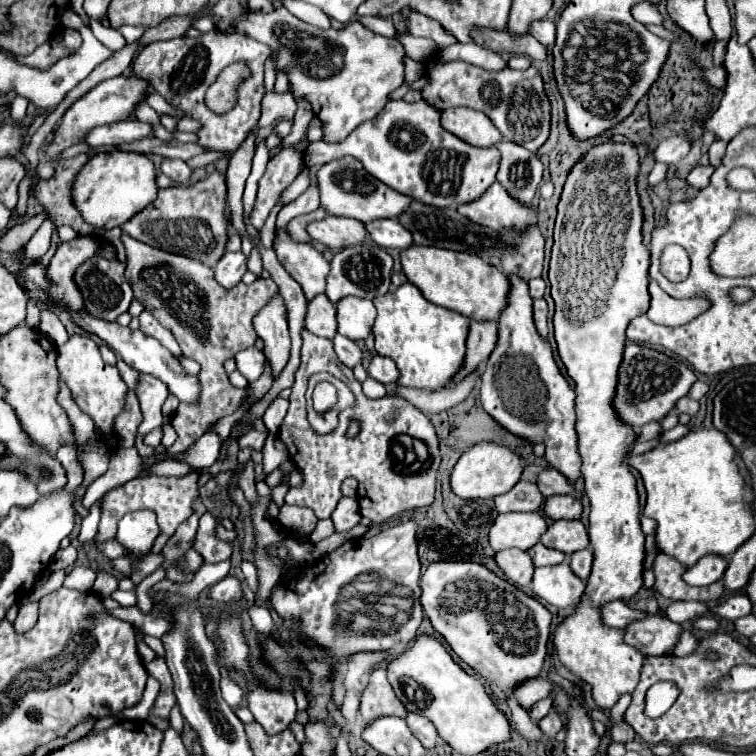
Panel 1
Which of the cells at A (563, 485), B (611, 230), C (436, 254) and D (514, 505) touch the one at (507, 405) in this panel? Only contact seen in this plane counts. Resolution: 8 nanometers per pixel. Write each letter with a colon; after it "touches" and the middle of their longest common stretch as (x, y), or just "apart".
A: touches (563, 474)
B: touches (576, 431)
C: touches (508, 298)
D: apart

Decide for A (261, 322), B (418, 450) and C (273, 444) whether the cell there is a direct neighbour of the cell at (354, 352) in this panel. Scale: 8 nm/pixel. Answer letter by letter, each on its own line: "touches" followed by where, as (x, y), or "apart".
A: apart
B: touches (338, 356)
C: apart

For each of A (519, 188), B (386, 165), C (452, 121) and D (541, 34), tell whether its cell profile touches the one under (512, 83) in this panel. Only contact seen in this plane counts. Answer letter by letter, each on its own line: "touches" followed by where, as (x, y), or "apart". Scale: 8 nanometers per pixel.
A: touches (519, 145)
B: touches (430, 104)
C: touches (482, 113)
D: apart

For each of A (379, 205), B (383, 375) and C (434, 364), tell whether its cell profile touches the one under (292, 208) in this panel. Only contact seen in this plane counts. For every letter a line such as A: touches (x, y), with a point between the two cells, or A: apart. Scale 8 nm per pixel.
A: touches (319, 192)
B: apart
C: apart

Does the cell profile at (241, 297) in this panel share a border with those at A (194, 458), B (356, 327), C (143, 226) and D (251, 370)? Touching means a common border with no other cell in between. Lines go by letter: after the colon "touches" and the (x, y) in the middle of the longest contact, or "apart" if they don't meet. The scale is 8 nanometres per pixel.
A: touches (196, 442)
B: apart
C: touches (168, 251)
D: touches (244, 349)

